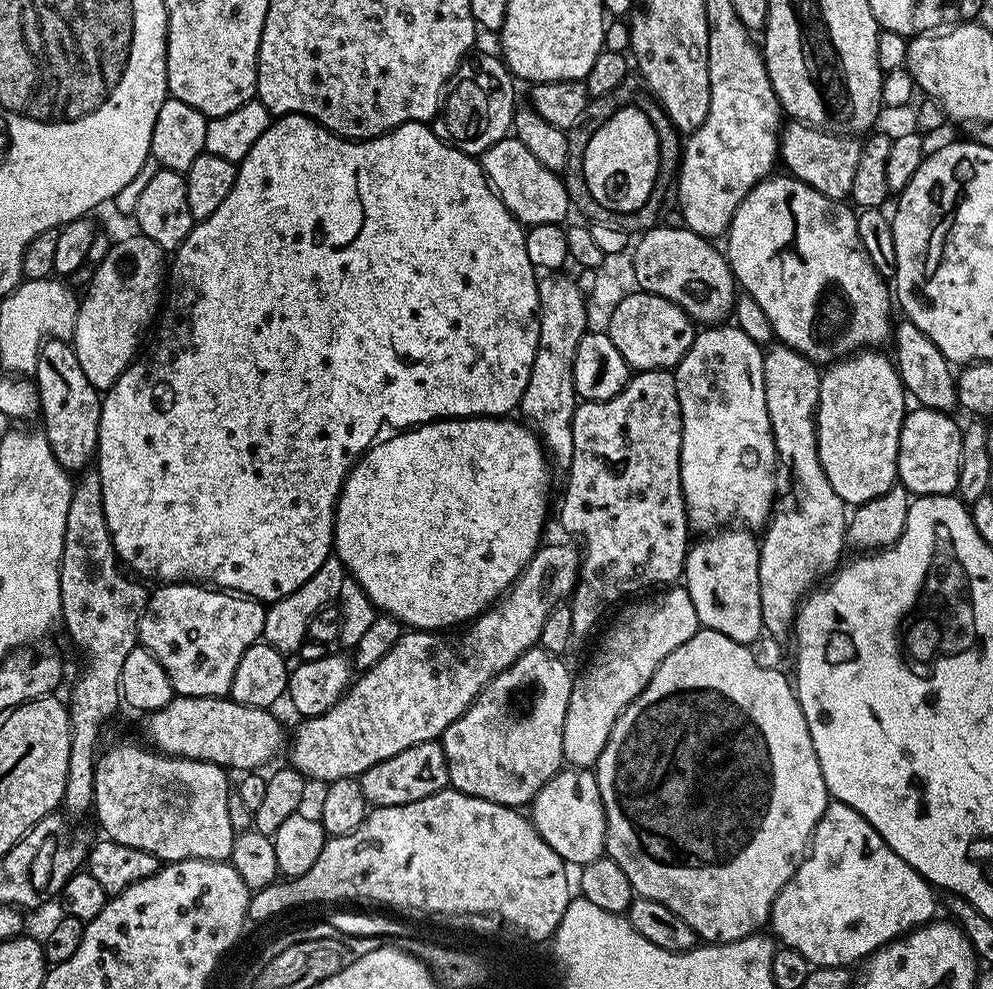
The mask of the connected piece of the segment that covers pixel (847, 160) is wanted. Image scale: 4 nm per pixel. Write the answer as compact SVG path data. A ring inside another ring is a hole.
M792 120L781 131L780 160L796 179L819 190L831 200L845 201L853 190L854 175L858 170L862 148L863 145L855 137L834 135Z

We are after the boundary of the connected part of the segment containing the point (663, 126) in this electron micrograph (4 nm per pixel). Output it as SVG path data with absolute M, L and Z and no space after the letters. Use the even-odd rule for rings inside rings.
M642 94L637 97L637 107L640 107L650 122L654 126L654 130L658 134L658 146L660 147L660 175L658 183L653 191L652 197L639 208L636 212L615 212L609 208L603 208L596 203L594 194L590 194L590 188L586 186L586 178L584 177L584 157L580 154L569 154L566 158L566 166L562 173L565 190L568 191L569 202L571 207L577 212L580 211L585 216L585 221L592 224L601 224L602 226L610 226L610 230L622 230L629 234L643 234L649 232L650 229L657 227L658 221L662 216L662 207L660 203L664 200L664 195L668 192L668 187L673 187L674 181L677 179L680 162L682 159L682 134L674 126L674 122L666 114L666 110L651 95Z

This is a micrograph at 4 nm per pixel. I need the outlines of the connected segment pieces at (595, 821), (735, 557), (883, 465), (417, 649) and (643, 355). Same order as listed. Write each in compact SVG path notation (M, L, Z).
M564 768L548 779L531 802L530 819L546 846L567 865L581 868L601 859L605 853L605 806L591 769Z
M725 526L711 534L699 537L700 541L693 543L684 559L684 575L682 586L690 594L690 602L694 602L694 611L698 613L701 628L718 630L718 634L726 634L726 638L734 638L734 642L755 645L760 632L765 631L762 618L762 594L758 586L758 562L760 561L760 546L755 536L743 526Z
M861 350L853 355L845 356L844 359L835 361L823 369L820 373L820 389L818 390L818 406L816 407L816 441L818 442L818 458L822 462L822 470L826 470L826 478L830 478L830 486L834 486L834 494L844 500L845 505L855 506L865 504L878 494L886 494L897 483L896 463L898 462L898 442L900 441L900 431L902 422L906 415L904 400L906 393L904 384L900 380L900 373L896 370L896 365L891 359L883 356L880 350Z
M548 544L537 548L535 554L530 558L530 562L520 571L520 577L512 584L512 587L504 593L502 599L493 604L486 611L481 612L475 620L471 621L467 626L461 627L459 630L434 631L425 632L423 630L408 630L398 638L398 642L394 642L394 646L390 646L390 650L386 650L386 654L382 654L382 658L378 658L378 662L374 662L374 666L363 669L353 679L349 689L340 697L340 700L330 706L330 710L326 710L323 716L309 716L299 721L300 725L296 728L296 733L290 736L290 752L292 748L291 767L297 772L301 772L309 781L324 780L323 782L331 782L334 780L347 780L349 778L358 778L366 770L370 770L370 766L374 766L378 762L382 762L386 758L394 758L394 754L402 754L402 750L406 750L415 744L421 744L427 740L439 741L443 737L444 732L455 722L455 720L464 714L469 706L476 700L476 696L492 679L502 670L509 668L515 660L522 654L528 652L540 643L540 635L542 634L542 626L546 622L546 618L554 611L557 606L571 597L572 589L576 587L576 577L580 571L581 553L575 547L567 548L564 544Z
M637 290L618 303L607 333L614 346L618 346L618 354L626 358L629 369L659 372L675 369L686 350L690 350L697 329L692 317L687 316L665 296L655 296L653 292Z

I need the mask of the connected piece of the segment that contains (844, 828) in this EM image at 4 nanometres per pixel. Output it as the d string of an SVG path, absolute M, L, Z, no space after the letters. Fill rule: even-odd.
M832 802L829 803L828 808L822 814L816 829L812 831L810 847L804 861L797 866L795 874L790 878L790 882L786 882L786 886L782 886L778 898L774 898L774 906L770 917L770 932L783 947L798 950L798 954L802 954L802 958L806 958L809 964L817 968L822 966L838 966L839 968L852 966L855 960L861 959L860 961L863 961L872 953L884 947L884 945L890 944L893 940L911 932L913 928L919 928L920 925L929 923L937 915L937 913L935 914L935 895L937 896L937 893L932 885L924 877L917 874L903 858L898 854L894 854L894 850L890 850L890 846L884 841L882 834L878 834L878 830L874 830L874 826L870 826L870 822L866 822L866 818L862 818L862 814L858 814L858 810L839 802Z

